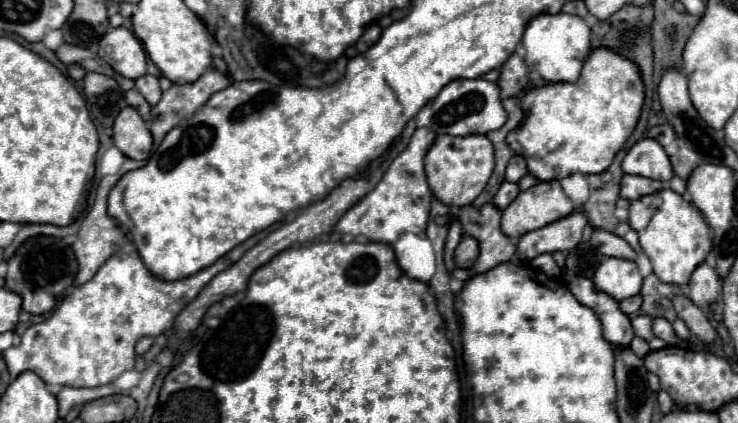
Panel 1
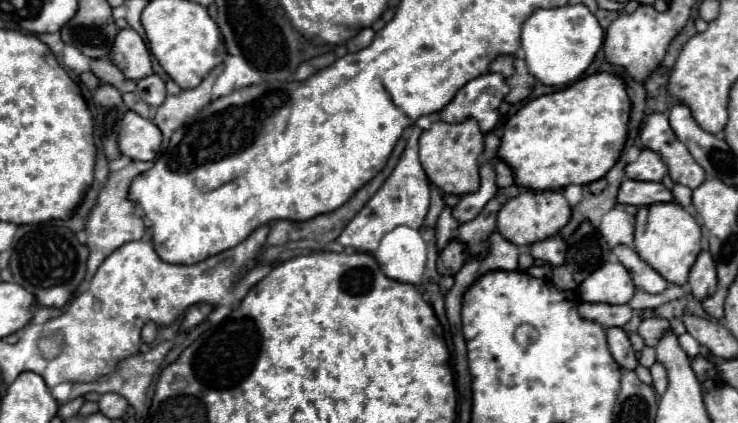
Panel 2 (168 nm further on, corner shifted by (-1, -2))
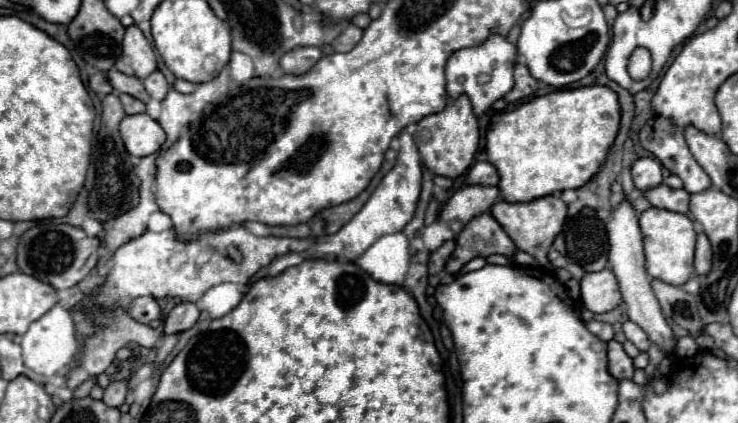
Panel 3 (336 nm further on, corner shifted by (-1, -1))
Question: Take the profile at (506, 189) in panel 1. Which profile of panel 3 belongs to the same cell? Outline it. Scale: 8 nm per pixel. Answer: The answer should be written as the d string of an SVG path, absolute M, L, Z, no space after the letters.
M483 212L483 214L475 216L459 232L459 236L457 236L457 248L451 254L445 270L449 274L455 274L467 262L471 262L477 256L487 258L491 254L503 254L507 258L513 258L515 252L517 252L517 246L505 234L505 230L501 228L501 224L489 212Z

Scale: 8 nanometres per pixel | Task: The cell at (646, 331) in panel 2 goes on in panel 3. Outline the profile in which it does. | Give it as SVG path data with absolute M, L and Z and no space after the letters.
M625 322L623 324L623 332L625 332L625 338L631 340L639 350L647 350L651 346L647 334L635 322Z

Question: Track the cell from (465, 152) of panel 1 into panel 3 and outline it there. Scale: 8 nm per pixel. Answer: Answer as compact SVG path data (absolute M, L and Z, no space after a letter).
M459 96L453 106L447 106L445 110L441 110L439 114L431 114L425 116L419 124L417 124L417 148L421 154L421 162L437 176L445 176L445 178L459 178L461 174L465 174L469 170L469 166L473 164L473 156L477 152L479 146L479 124L475 118L473 110L471 110L471 102L467 96Z

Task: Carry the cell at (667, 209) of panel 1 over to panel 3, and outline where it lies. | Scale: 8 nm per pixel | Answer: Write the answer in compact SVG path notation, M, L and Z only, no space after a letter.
M649 208L639 214L639 226L645 244L647 272L663 282L683 286L693 274L693 250L695 250L697 234L691 218L687 214L679 214L663 208Z

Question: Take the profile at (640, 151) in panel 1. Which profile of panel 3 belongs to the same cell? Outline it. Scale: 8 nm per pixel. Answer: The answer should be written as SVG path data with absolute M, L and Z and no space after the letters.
M639 158L631 168L631 176L633 176L635 188L639 192L659 186L663 180L661 178L661 162L657 158Z

